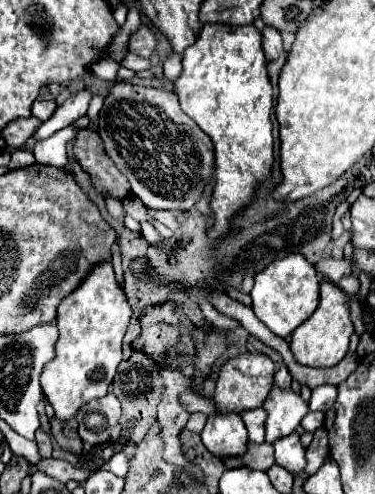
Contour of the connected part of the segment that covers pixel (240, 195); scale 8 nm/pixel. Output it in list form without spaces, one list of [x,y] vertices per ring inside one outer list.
[[[205,24],[197,42],[183,52],[183,72],[175,80],[175,94],[183,112],[197,122],[197,126],[215,144],[217,184],[213,190],[211,210],[215,214],[215,226],[209,232],[211,238],[227,234],[229,220],[245,204],[251,202],[253,192],[261,180],[269,176],[273,164],[273,136],[271,136],[271,108],[273,90],[267,74],[267,58],[261,46],[261,32],[255,26],[229,26],[229,24]]]

